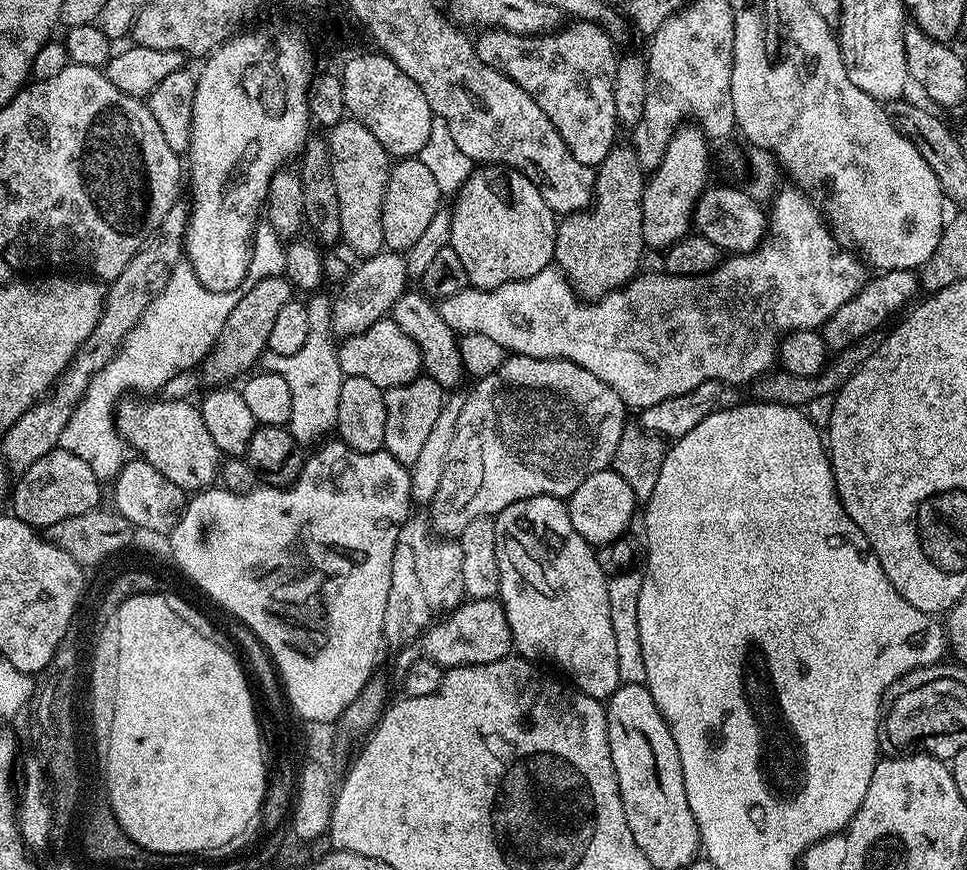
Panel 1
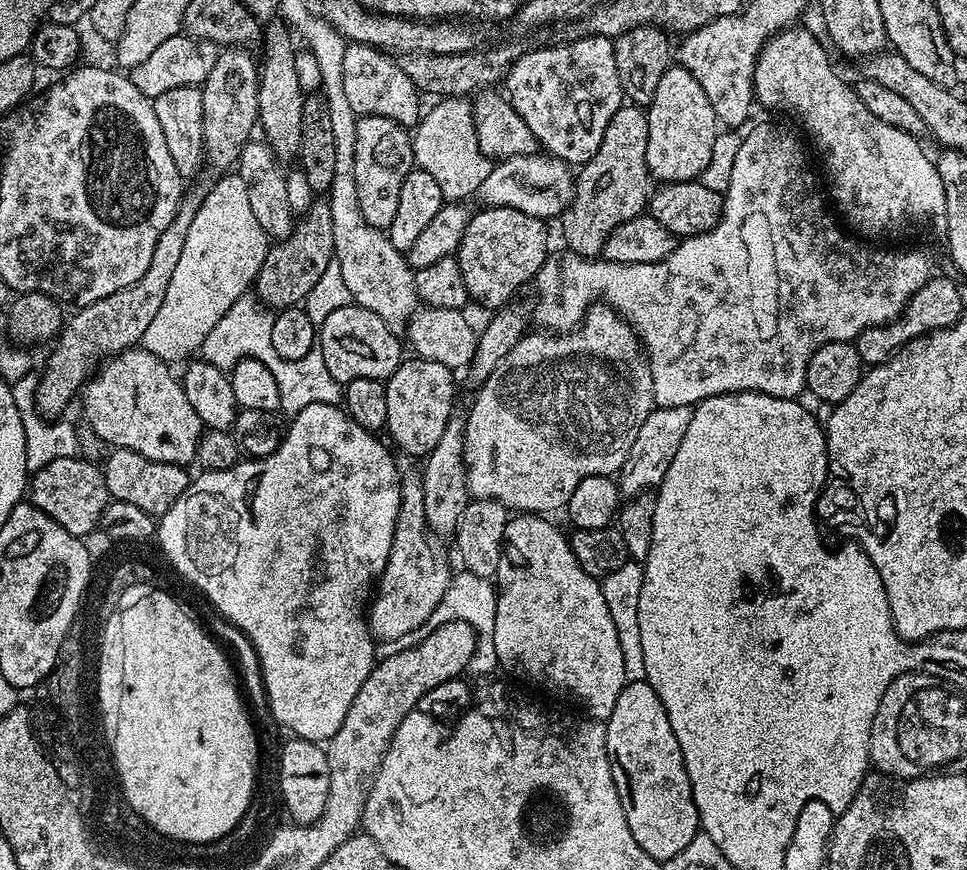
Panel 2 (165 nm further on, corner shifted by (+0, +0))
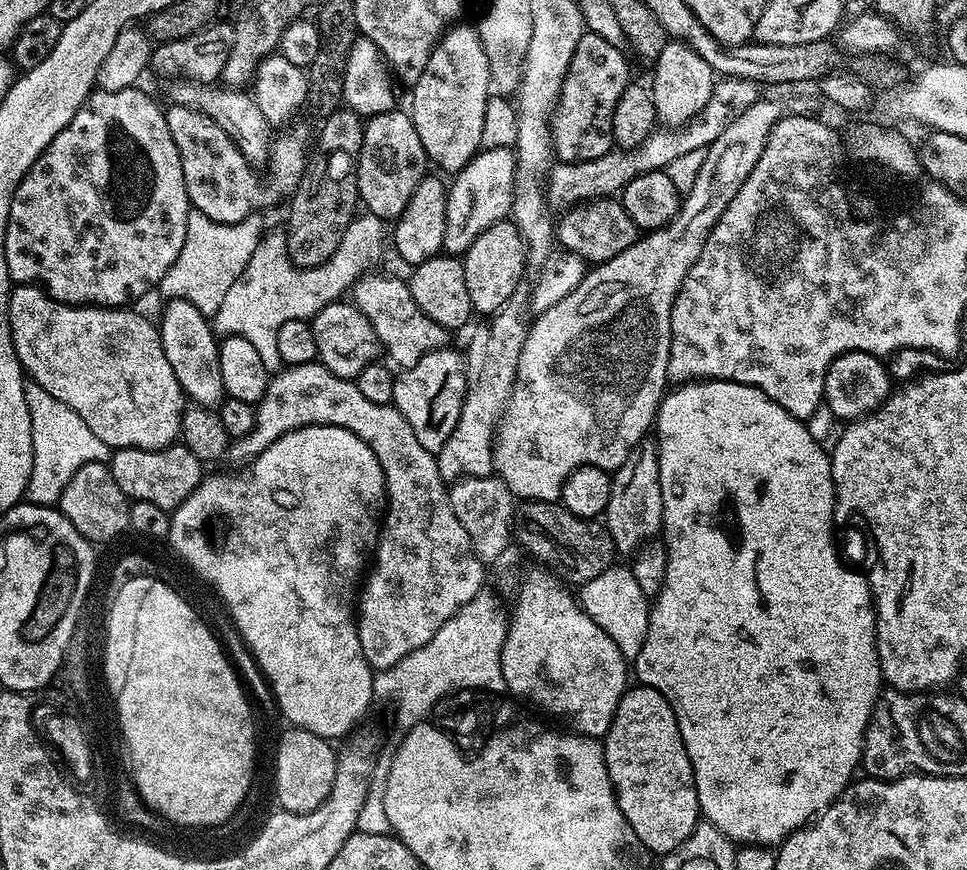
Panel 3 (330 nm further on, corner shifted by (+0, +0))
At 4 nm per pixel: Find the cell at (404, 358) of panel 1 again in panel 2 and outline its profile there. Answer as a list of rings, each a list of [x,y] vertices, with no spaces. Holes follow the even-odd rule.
[[[356,303],[334,310],[318,325],[318,347],[322,358],[330,374],[341,386],[349,384],[354,378],[387,381],[402,362],[400,344],[402,348],[401,337],[388,329],[378,314]]]

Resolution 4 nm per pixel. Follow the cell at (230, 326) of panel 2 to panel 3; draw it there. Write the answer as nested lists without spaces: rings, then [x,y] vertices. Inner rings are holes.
[[[357,214],[352,217],[350,226],[346,226],[342,242],[338,242],[338,250],[334,250],[326,262],[313,268],[299,268],[290,258],[287,231],[283,227],[267,229],[258,246],[254,246],[254,253],[250,254],[242,274],[226,290],[222,304],[212,317],[213,329],[222,336],[246,338],[261,355],[262,364],[268,372],[279,371],[282,361],[278,354],[278,329],[272,328],[272,332],[268,332],[268,324],[272,324],[272,316],[268,316],[268,300],[288,300],[284,323],[309,321],[327,305],[337,303],[343,292],[345,295],[361,276],[375,269],[372,267],[384,256],[384,240],[386,244],[385,221],[371,214]]]

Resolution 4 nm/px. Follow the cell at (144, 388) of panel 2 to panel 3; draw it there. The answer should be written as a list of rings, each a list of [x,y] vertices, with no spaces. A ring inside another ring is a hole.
[[[16,284],[8,294],[8,325],[14,342],[16,356],[20,367],[30,377],[31,383],[42,386],[46,394],[54,394],[58,402],[66,402],[66,406],[74,410],[90,430],[94,432],[111,450],[117,448],[166,448],[180,435],[180,419],[186,407],[184,391],[178,386],[178,378],[174,378],[174,370],[170,370],[170,362],[166,362],[166,354],[162,350],[160,330],[144,316],[139,316],[128,306],[85,306],[82,304],[64,304],[48,295],[43,287],[36,284]]]

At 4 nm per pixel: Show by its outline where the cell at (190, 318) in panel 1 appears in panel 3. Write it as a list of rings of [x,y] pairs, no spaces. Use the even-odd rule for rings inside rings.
[[[192,210],[188,213],[186,226],[186,242],[182,242],[182,250],[178,258],[170,266],[170,270],[160,279],[159,291],[172,292],[173,297],[188,300],[203,316],[212,318],[226,296],[234,280],[242,274],[254,253],[254,246],[266,231],[265,217],[257,214],[248,216],[237,224],[219,224],[206,214]]]

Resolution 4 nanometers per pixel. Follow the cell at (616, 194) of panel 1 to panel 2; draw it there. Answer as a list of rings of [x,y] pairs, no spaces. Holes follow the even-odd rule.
[[[621,103],[606,126],[602,146],[588,164],[579,169],[575,177],[576,193],[568,209],[559,217],[564,227],[567,247],[577,256],[596,258],[604,251],[606,238],[622,222],[641,215],[647,209],[650,195],[650,173],[646,166],[646,138],[648,114],[639,104]]]

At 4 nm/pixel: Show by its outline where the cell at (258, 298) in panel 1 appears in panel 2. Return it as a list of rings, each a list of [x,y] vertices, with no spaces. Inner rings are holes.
[[[313,199],[310,207],[295,221],[291,234],[269,247],[254,281],[255,295],[261,304],[272,310],[299,305],[317,285],[318,278],[325,273],[334,254],[331,206],[327,199]]]

